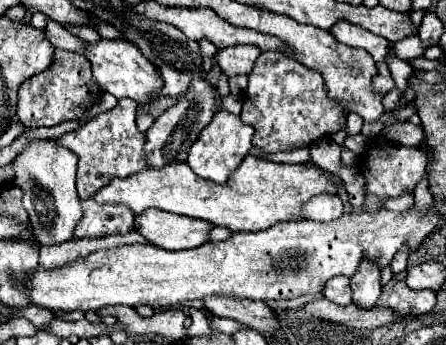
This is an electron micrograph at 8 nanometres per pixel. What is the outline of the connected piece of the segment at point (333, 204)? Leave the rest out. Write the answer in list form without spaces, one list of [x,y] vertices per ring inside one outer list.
[[[318,195],[304,207],[304,217],[312,221],[330,221],[334,213],[342,213],[342,201],[338,195]]]

